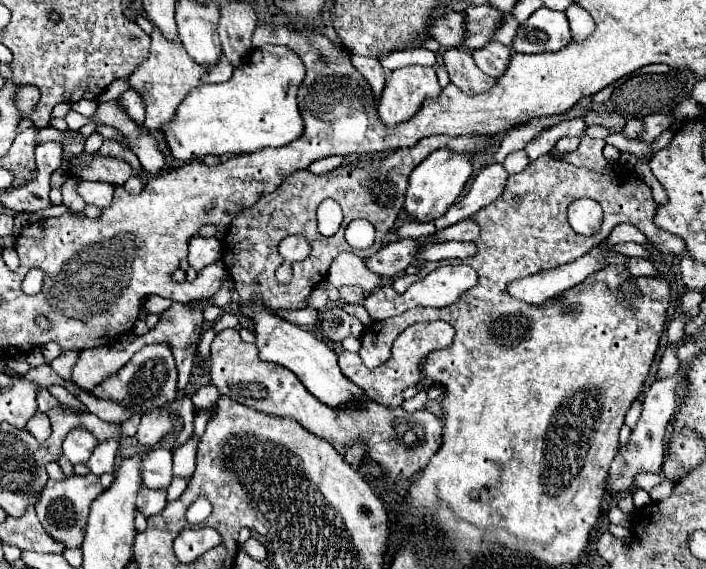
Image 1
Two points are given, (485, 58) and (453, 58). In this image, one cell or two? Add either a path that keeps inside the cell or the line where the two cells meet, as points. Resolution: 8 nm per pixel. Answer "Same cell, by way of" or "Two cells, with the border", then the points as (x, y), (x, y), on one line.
Two cells, with the border (472, 51), (472, 57), (474, 58), (476, 65), (484, 73), (486, 73), (486, 75), (489, 75), (490, 77), (493, 77), (497, 80)

